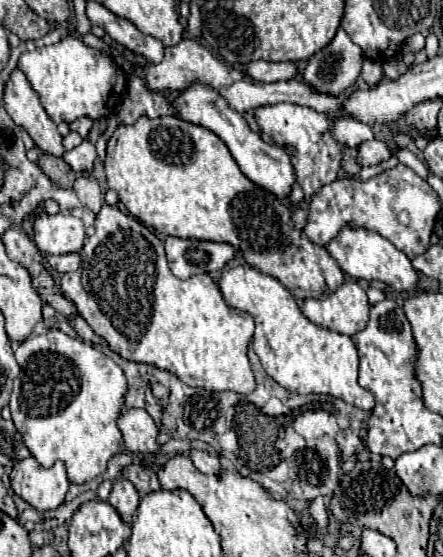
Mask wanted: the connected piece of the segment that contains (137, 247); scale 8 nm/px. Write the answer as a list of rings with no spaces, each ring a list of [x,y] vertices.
[[[104,203],[96,215],[94,225],[94,235],[88,237],[80,251],[82,265],[78,271],[62,275],[60,289],[68,299],[76,303],[78,313],[100,337],[106,339],[110,349],[128,361],[150,363],[158,369],[170,371],[190,387],[202,387],[208,391],[252,393],[256,389],[256,381],[246,355],[254,333],[252,315],[228,307],[218,283],[208,273],[194,275],[186,281],[174,277],[166,263],[164,243],[136,217],[122,213],[118,205]]]

